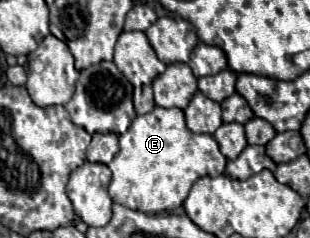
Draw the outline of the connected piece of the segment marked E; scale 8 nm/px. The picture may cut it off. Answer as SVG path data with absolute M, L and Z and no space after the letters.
M155 107L151 113L135 117L129 131L119 137L119 147L119 153L109 163L113 173L109 195L115 203L143 213L161 213L181 207L199 177L217 177L227 165L213 135L191 133L181 109Z

